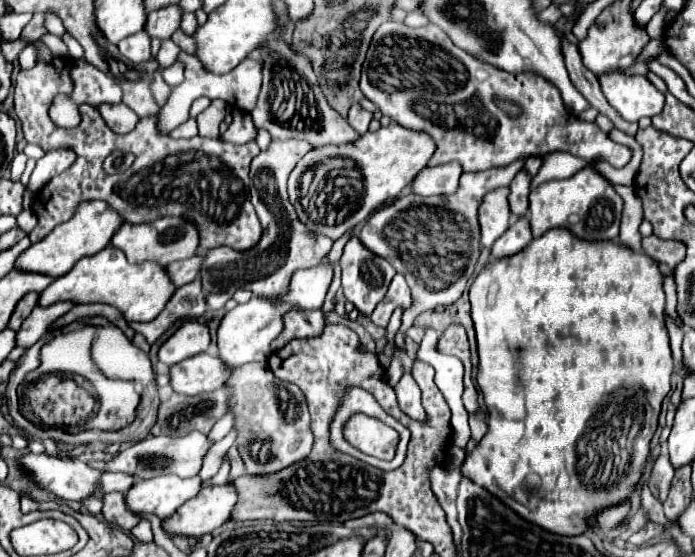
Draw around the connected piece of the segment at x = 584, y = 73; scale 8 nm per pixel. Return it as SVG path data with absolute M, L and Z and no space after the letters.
M563 39L563 57L565 57L565 65L567 65L567 71L569 71L571 83L577 87L577 91L579 91L583 97L587 97L589 105L595 107L599 113L607 115L607 117L613 121L613 125L615 125L617 129L621 129L623 133L635 135L637 123L627 123L627 121L623 121L623 117L619 117L619 113L615 113L615 109L611 109L611 105L607 103L607 99L605 99L603 93L601 93L597 75L591 73L591 71L583 65L577 45L571 45L571 43L567 43L567 41Z

